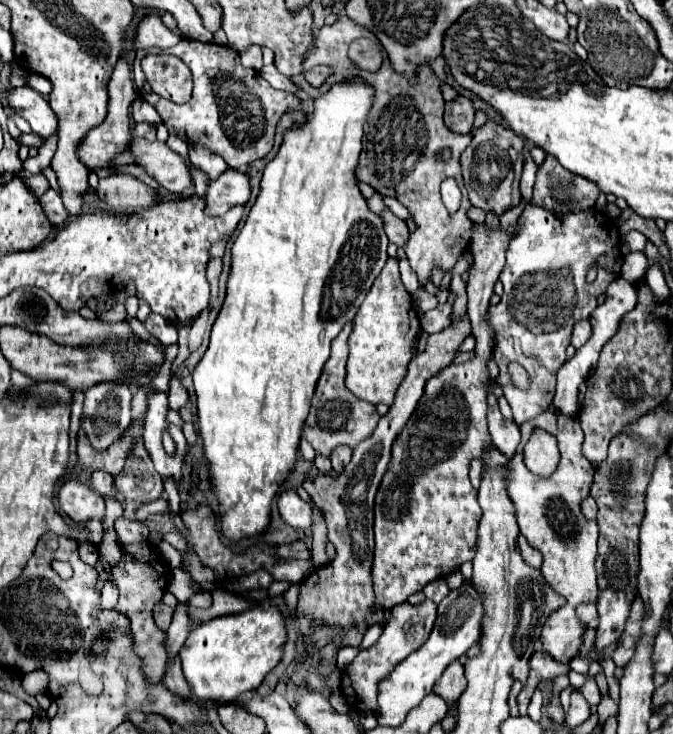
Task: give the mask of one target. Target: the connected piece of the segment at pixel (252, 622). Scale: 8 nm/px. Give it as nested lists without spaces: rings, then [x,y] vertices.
[[[256,606],[250,611],[242,611],[238,615],[224,615],[224,617],[216,617],[212,621],[202,623],[200,627],[196,627],[188,639],[186,645],[180,649],[180,661],[182,661],[182,669],[184,669],[184,677],[192,689],[192,693],[196,693],[200,699],[216,699],[220,701],[234,701],[236,697],[240,697],[246,691],[254,691],[260,687],[260,683],[266,679],[266,675],[280,663],[282,655],[284,655],[284,643],[288,641],[288,633],[286,633],[286,625],[284,625],[284,617],[282,613],[274,606]]]

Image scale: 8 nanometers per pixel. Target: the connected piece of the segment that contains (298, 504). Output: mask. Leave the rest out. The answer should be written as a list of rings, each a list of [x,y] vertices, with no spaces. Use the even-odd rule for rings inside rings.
[[[284,491],[278,497],[278,509],[282,519],[294,527],[294,529],[310,529],[312,525],[312,507],[308,503],[304,503],[296,491]]]

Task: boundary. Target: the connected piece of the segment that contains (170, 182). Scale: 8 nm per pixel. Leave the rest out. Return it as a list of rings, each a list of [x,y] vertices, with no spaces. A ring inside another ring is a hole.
[[[134,139],[130,153],[138,159],[138,165],[142,165],[150,175],[154,175],[154,179],[166,191],[182,197],[192,187],[192,177],[184,159],[178,153],[174,153],[166,143]]]

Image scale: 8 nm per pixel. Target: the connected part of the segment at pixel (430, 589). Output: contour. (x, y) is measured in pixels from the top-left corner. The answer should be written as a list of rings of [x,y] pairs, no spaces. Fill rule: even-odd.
[[[434,579],[434,581],[430,581],[422,591],[424,591],[424,595],[426,595],[428,599],[434,599],[436,603],[440,603],[440,601],[450,593],[450,589],[448,589],[448,585],[446,585],[444,579]]]

